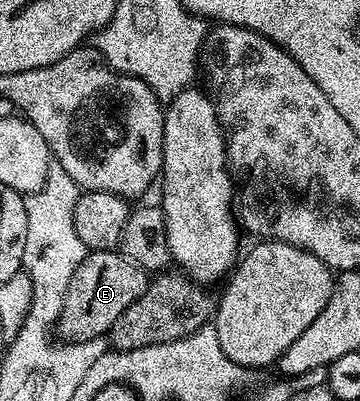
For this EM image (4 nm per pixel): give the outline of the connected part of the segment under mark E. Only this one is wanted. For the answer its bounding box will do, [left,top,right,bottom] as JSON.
[58,251,148,344]

